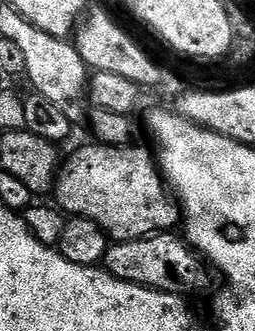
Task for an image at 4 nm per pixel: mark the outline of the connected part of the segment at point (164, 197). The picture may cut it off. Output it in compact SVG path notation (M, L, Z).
M89 143L83 149L78 149L70 158L61 162L57 178L54 182L52 190L53 196L58 196L56 200L57 208L61 209L63 213L70 217L83 217L84 219L92 219L92 223L96 223L103 229L105 233L110 234L114 241L131 241L132 239L140 239L147 237L153 233L165 233L175 228L174 224L179 224L180 221L180 206L173 196L168 192L167 182L164 180L161 168L156 160L155 154L150 153L146 149L141 149L138 143L131 143L128 145L121 145L120 147L108 147L107 145L100 145L97 143Z

